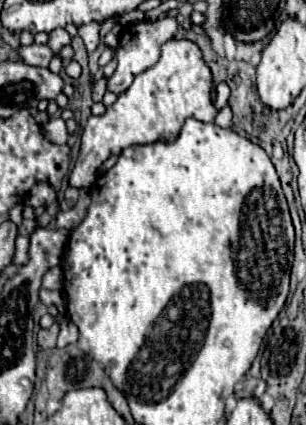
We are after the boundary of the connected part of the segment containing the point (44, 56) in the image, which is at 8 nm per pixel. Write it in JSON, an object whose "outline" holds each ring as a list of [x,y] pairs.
{"outline":[[[29,45],[29,47],[19,47],[19,55],[25,63],[35,65],[35,67],[47,67],[49,61],[53,59],[53,51],[47,45]]]}

